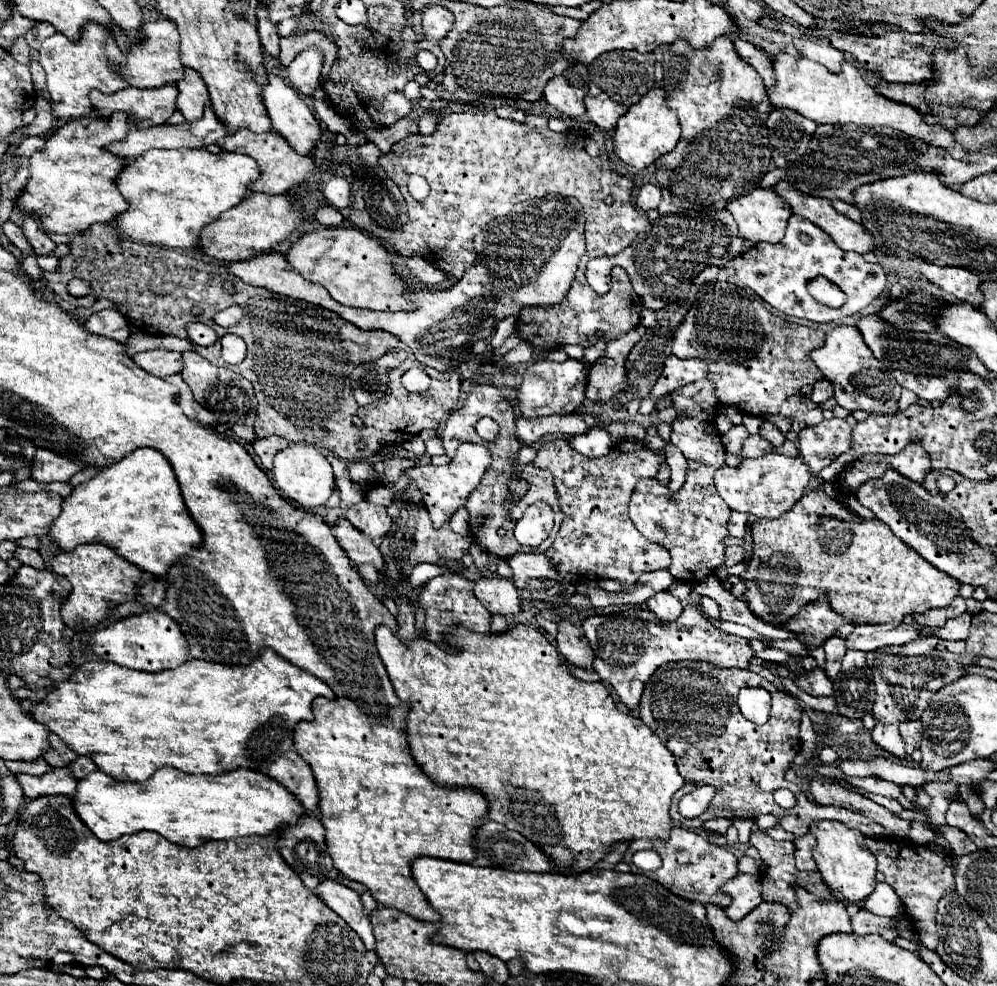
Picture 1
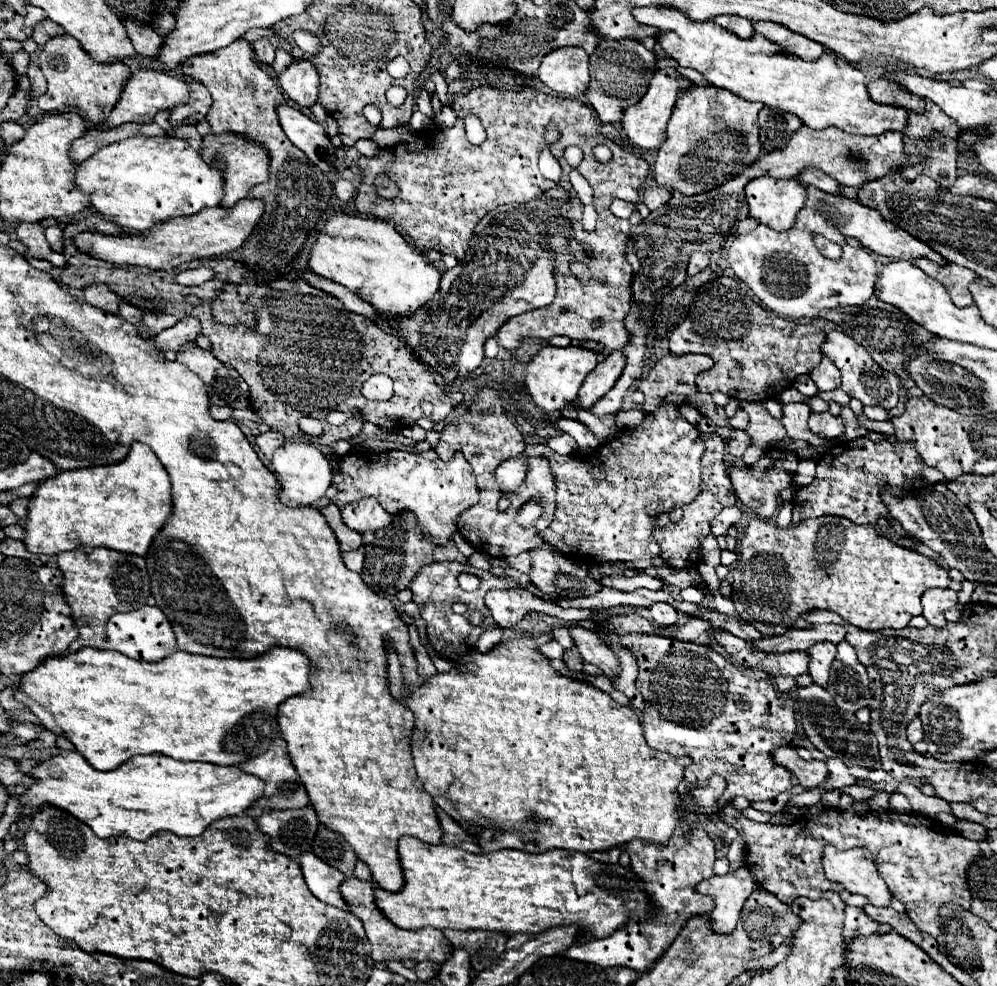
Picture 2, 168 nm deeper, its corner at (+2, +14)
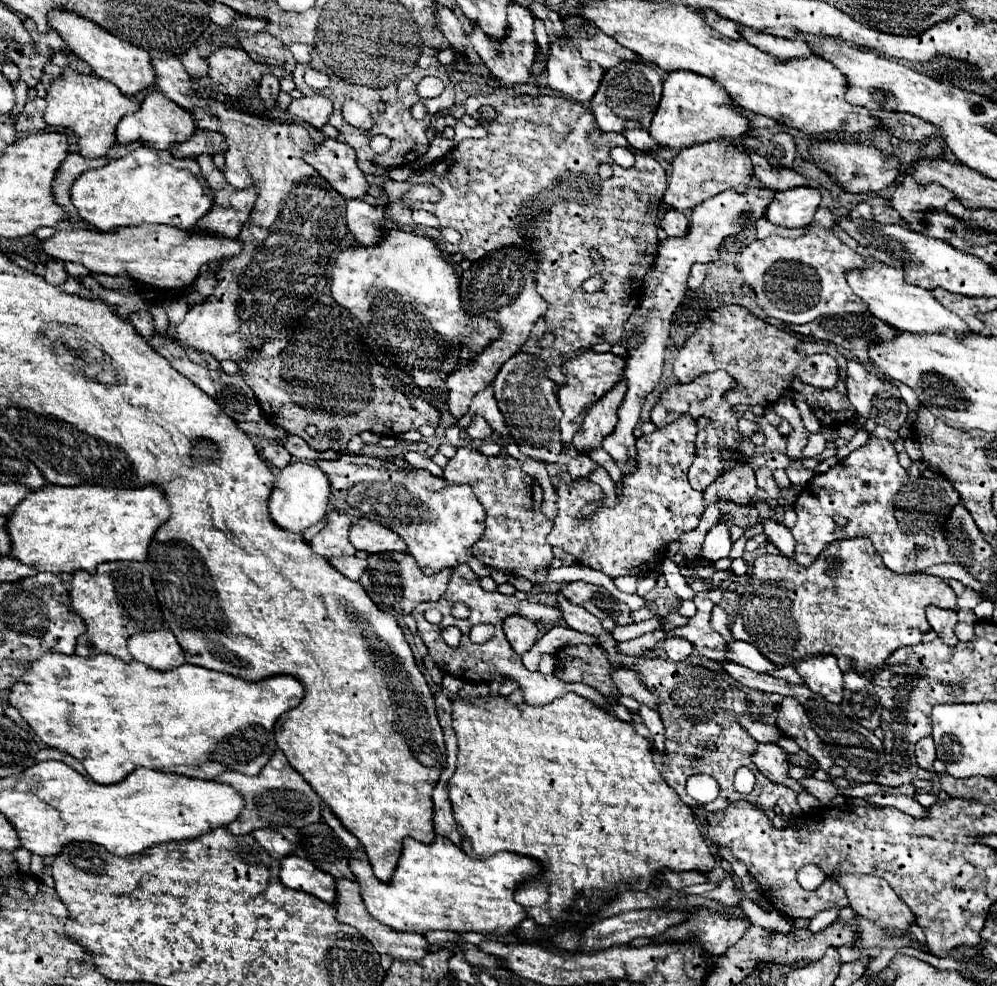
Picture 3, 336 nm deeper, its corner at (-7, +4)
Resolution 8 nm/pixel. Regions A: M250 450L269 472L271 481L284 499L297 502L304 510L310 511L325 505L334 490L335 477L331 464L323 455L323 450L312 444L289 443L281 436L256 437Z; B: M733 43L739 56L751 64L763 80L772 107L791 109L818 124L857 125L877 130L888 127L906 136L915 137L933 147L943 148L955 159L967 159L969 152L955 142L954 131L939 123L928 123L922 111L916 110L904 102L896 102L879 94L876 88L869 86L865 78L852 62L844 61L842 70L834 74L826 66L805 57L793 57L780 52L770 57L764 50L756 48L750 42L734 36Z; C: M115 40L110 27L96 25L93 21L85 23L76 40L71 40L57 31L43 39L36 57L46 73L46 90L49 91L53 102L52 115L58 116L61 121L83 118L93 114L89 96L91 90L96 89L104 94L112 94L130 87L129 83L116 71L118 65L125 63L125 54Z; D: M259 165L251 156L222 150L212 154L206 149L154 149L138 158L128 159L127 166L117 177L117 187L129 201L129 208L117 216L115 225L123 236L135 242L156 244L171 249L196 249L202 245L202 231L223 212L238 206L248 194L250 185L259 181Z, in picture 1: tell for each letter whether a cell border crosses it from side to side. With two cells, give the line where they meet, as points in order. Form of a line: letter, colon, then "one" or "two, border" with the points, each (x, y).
A: two, border (290, 443), (274, 456), (269, 472)
B: two, border (771, 57), (775, 82), (769, 91)
C: one
D: one

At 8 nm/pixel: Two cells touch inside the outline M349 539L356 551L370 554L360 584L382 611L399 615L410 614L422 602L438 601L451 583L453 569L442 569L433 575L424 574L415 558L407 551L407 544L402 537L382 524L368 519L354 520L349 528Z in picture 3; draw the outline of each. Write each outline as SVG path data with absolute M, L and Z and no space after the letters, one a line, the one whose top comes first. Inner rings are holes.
M368 519L354 520L349 528L349 539L356 551L369 554L405 552L407 544L393 530Z
M409 551L370 554L367 568L360 578L360 584L368 596L382 611L406 615L426 601L438 601L451 583L453 569L442 569L439 573L426 575Z

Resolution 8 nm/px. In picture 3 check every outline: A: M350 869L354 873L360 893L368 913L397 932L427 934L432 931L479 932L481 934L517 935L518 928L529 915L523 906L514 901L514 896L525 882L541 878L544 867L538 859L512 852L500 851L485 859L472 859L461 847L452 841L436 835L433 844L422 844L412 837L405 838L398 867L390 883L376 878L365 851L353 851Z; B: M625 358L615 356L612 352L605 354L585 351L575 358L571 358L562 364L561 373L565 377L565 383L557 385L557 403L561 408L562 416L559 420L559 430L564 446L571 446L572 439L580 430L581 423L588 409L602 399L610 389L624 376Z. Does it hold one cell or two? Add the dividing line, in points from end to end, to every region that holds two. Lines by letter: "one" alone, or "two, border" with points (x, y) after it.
A: one
B: one

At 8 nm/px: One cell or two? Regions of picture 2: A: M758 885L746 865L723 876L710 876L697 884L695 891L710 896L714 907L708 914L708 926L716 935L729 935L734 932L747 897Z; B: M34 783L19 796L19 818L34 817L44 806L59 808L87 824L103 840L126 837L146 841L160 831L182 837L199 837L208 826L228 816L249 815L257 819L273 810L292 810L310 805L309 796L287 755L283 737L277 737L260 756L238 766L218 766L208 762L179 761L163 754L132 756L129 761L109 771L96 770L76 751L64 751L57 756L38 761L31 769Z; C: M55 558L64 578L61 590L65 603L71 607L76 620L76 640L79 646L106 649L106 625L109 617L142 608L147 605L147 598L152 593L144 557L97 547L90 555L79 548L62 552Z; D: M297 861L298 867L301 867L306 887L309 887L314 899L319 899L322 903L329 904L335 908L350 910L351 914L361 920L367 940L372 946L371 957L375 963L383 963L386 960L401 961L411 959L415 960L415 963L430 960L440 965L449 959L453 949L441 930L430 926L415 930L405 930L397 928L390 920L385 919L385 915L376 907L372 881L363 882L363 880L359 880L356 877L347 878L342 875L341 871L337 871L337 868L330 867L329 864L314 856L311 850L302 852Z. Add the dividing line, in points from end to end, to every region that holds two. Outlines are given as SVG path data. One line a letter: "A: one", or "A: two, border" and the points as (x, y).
A: one
B: two, border (238, 766), (241, 770), (256, 776), (263, 784), (260, 795), (245, 810), (246, 814)
C: one
D: two, border (345, 876), (340, 881), (338, 891), (347, 909)

